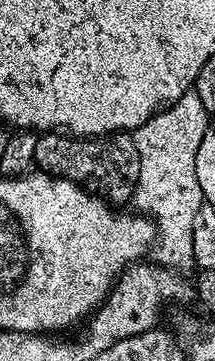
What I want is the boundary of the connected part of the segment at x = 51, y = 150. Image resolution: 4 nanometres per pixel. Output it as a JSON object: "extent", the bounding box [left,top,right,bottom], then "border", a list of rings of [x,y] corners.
{"extent":[34,130,140,206],"border":[[[53,130],[37,139],[34,146],[34,164],[39,171],[46,172],[49,176],[72,180],[85,192],[103,198],[109,205],[124,206],[135,194],[140,159],[135,139],[124,132],[81,138]]]}

